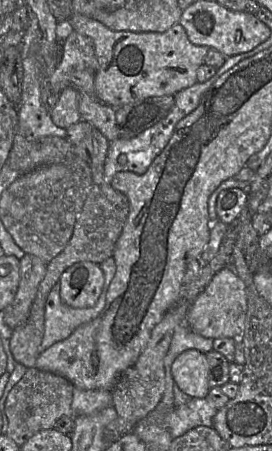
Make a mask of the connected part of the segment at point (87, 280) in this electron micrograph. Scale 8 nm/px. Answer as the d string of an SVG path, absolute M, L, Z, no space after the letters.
M81 261L65 270L60 279L60 297L73 308L93 307L102 292L105 275L100 264Z

